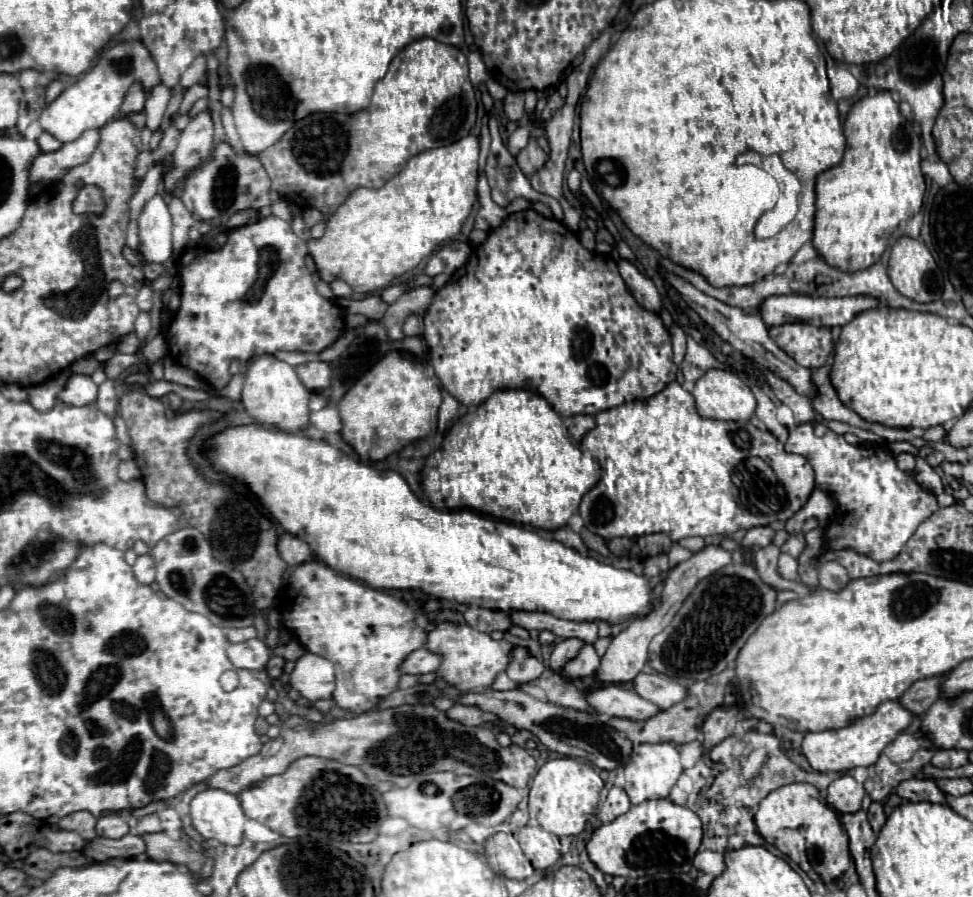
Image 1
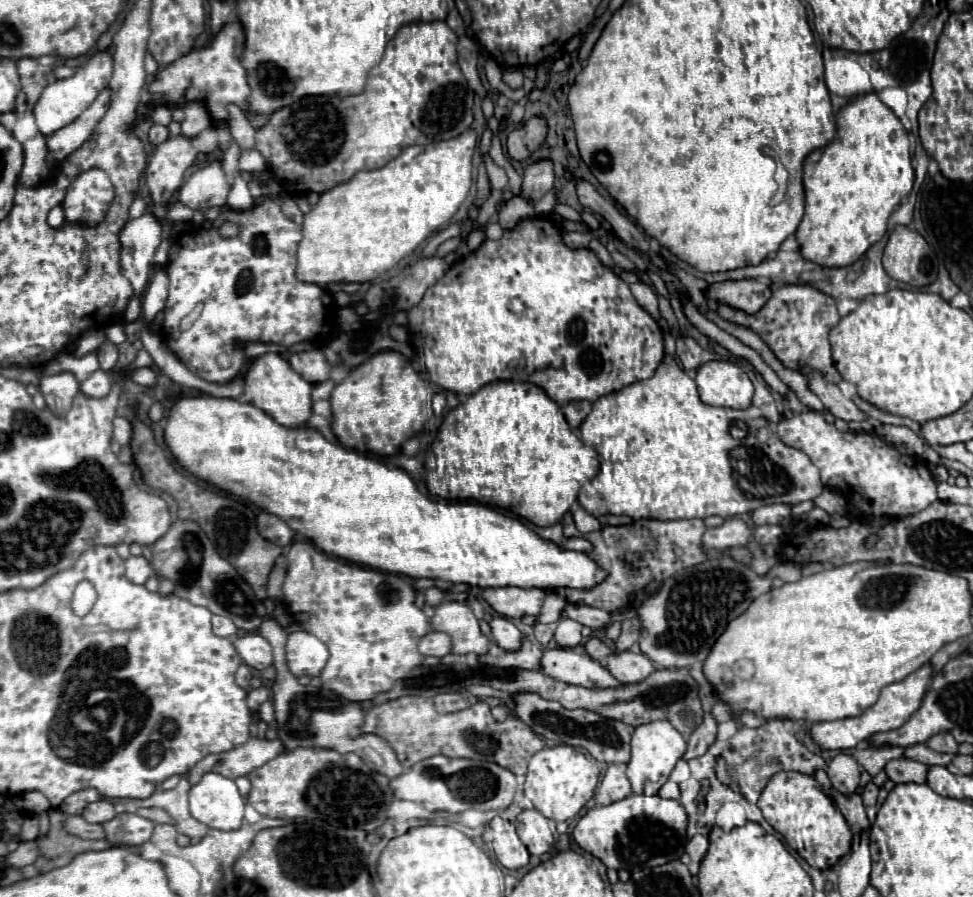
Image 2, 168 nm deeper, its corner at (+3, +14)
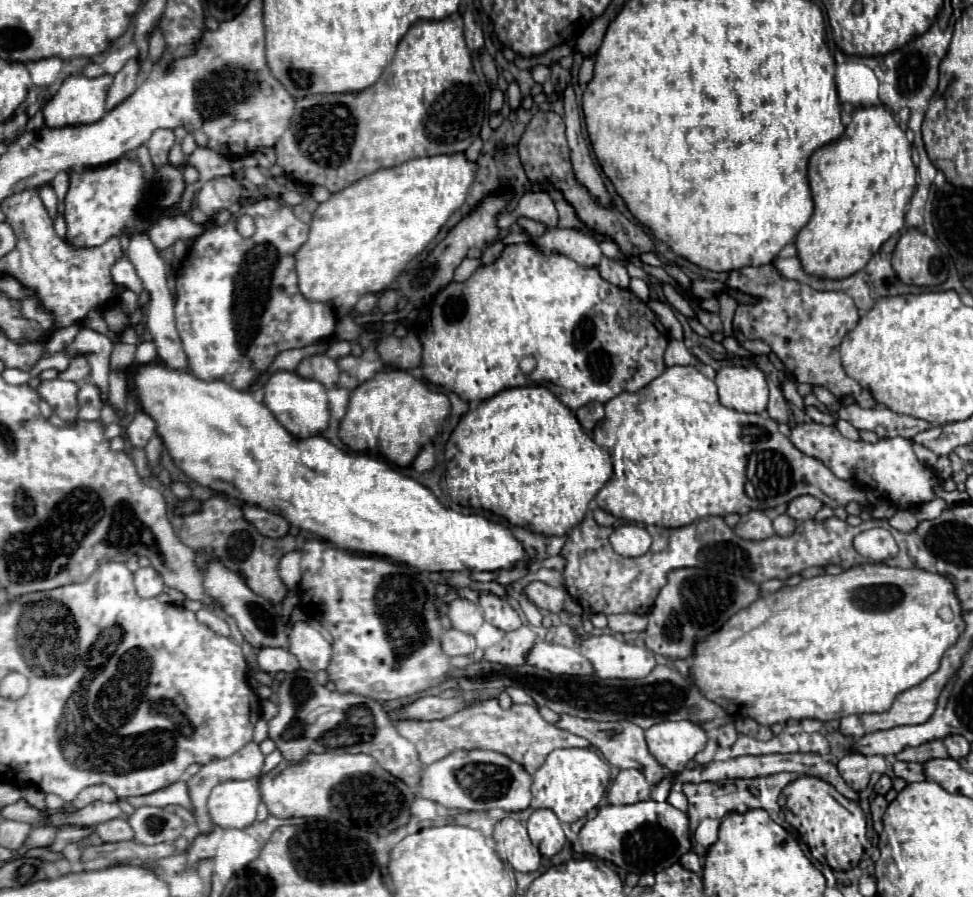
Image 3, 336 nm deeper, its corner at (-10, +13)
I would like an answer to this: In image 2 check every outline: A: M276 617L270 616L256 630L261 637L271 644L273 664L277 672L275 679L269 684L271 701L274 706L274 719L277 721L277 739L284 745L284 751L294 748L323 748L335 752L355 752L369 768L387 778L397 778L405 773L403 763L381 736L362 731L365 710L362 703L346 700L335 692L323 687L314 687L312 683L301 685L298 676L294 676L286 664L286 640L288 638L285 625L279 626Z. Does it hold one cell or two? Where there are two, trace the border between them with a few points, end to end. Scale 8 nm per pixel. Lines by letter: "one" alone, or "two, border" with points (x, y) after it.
A: one

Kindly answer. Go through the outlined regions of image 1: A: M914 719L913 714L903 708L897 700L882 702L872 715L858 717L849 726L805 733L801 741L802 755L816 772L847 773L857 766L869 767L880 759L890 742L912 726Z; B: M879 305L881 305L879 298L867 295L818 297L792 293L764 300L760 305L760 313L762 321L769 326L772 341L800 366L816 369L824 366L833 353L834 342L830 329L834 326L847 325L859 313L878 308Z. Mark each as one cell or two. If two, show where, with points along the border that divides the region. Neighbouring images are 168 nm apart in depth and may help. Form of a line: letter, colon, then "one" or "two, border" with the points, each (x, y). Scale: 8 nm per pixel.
A: one
B: two, border (769, 327), (783, 323), (801, 322), (830, 328)

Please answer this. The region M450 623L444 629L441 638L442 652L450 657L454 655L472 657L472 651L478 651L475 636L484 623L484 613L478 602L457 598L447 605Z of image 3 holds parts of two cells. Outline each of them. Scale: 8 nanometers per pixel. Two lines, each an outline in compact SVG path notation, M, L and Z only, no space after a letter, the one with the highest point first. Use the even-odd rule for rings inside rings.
M457 598L447 605L449 627L467 635L476 636L484 623L484 613L478 602Z
M446 627L441 638L442 652L450 657L454 655L472 657L472 651L478 651L475 636L459 632L457 629Z

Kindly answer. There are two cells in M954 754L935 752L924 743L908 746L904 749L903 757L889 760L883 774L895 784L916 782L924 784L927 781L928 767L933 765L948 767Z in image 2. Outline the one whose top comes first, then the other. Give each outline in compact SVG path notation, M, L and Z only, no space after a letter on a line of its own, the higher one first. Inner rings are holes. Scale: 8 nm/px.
M921 743L905 748L903 757L921 762L921 764L925 764L928 767L933 765L948 767L948 764L954 758L954 754L935 752L926 744Z
M902 757L889 760L884 767L883 774L895 784L906 784L906 782L924 784L927 781L927 772L928 766L925 764Z

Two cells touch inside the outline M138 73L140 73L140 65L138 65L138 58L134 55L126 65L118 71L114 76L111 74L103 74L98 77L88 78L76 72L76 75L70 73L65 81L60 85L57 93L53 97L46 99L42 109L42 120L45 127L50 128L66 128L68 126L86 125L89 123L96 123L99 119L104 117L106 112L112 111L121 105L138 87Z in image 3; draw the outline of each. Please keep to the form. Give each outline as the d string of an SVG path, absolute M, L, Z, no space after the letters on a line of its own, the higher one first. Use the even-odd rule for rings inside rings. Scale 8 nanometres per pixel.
M134 55L126 65L118 71L113 77L113 83L107 91L107 99L105 103L106 112L112 111L121 105L138 87L138 73L140 73L140 65L138 58Z
M76 72L76 75L70 73L65 81L60 85L57 93L53 97L46 99L42 109L42 120L45 127L50 128L66 128L68 126L86 125L89 123L96 123L99 119L102 119L106 113L105 103L107 99L108 88L111 87L114 77L111 74L103 74L98 77L88 78L81 75L80 72Z

